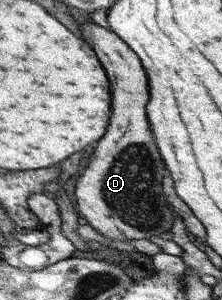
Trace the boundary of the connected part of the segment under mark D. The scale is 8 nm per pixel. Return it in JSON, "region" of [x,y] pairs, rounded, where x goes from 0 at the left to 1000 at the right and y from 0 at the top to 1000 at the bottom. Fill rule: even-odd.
{"region":[[[351,73],[351,80],[369,87],[378,133],[414,153],[414,167],[432,173],[432,193],[459,213],[459,233],[477,240],[505,333],[495,333],[486,420],[477,420],[468,447],[450,453],[450,467],[432,473],[432,493],[405,513],[387,550],[360,567],[360,583],[342,587],[342,600],[333,600],[333,687],[351,700],[351,713],[387,733],[396,753],[486,800],[559,807],[563,800],[658,797],[676,787],[730,780],[730,773],[775,760],[784,713],[757,693],[757,673],[730,650],[725,607],[748,567],[730,530],[721,530],[712,490],[685,460],[658,390],[653,353],[662,307],[671,303],[658,243],[640,227],[631,197],[514,107],[437,87],[419,73],[401,80]]]}

